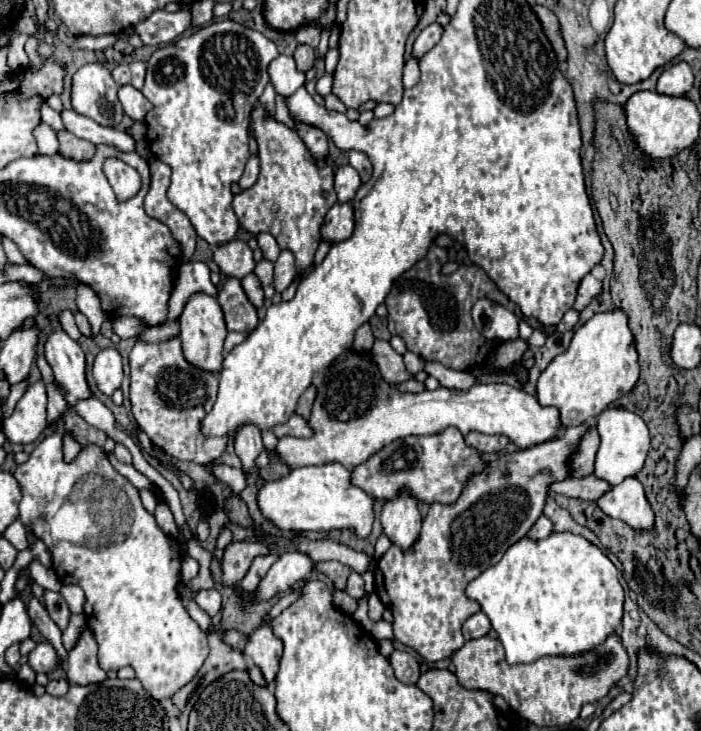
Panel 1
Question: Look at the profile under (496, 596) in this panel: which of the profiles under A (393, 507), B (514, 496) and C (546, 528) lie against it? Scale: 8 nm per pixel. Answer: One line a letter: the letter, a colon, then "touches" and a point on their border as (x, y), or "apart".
A: apart
B: touches (484, 571)
C: touches (539, 539)

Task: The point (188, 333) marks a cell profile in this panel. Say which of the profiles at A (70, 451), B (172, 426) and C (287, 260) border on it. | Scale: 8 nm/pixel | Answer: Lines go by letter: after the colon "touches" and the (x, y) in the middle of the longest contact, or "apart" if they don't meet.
A: apart
B: touches (191, 363)
C: apart

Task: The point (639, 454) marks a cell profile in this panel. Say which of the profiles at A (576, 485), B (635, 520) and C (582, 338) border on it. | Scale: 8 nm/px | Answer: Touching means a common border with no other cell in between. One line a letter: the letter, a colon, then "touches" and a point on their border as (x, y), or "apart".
A: touches (601, 478)
B: touches (623, 479)
C: touches (600, 413)

